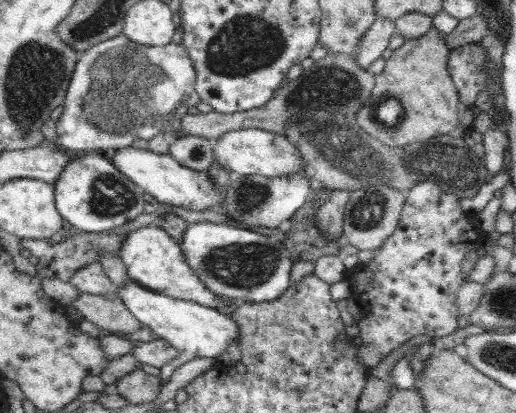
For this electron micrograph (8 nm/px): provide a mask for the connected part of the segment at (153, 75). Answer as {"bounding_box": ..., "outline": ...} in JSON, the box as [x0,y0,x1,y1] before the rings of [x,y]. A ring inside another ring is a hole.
{"bounding_box":[43,33,201,155],"outline":[[[121,33],[80,53],[62,104],[63,113],[55,121],[57,140],[53,143],[45,139],[43,146],[69,152],[71,155],[111,154],[112,151],[119,151],[129,146],[134,149],[148,149],[149,139],[157,133],[168,135],[178,131],[183,112],[201,102],[195,90],[195,81],[197,81],[197,71],[193,68],[193,63],[189,60],[183,45],[171,43],[162,47],[139,46]]]}

